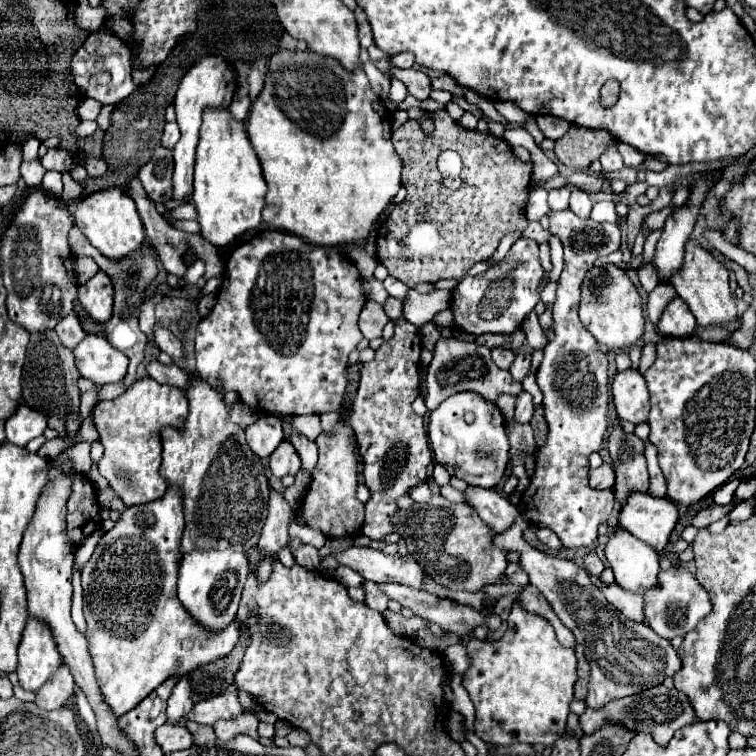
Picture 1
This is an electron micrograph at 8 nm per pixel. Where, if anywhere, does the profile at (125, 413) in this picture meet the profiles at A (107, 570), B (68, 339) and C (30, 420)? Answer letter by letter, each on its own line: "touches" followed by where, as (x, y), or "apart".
A: touches (149, 501)
B: apart
C: apart

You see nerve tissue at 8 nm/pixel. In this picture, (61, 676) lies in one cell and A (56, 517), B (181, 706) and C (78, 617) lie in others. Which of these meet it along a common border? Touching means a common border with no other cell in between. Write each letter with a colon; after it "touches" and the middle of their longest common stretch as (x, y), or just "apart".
A: touches (69, 672)
B: apart
C: apart

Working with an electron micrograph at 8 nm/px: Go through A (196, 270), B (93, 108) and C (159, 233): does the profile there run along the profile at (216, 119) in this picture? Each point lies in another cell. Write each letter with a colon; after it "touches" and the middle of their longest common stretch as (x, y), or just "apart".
A: apart
B: apart
C: touches (208, 241)

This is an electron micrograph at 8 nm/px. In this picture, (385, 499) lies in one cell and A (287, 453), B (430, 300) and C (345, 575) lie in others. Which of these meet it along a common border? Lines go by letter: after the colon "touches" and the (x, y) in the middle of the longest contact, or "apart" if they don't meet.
A: apart
B: touches (411, 322)
C: apart

